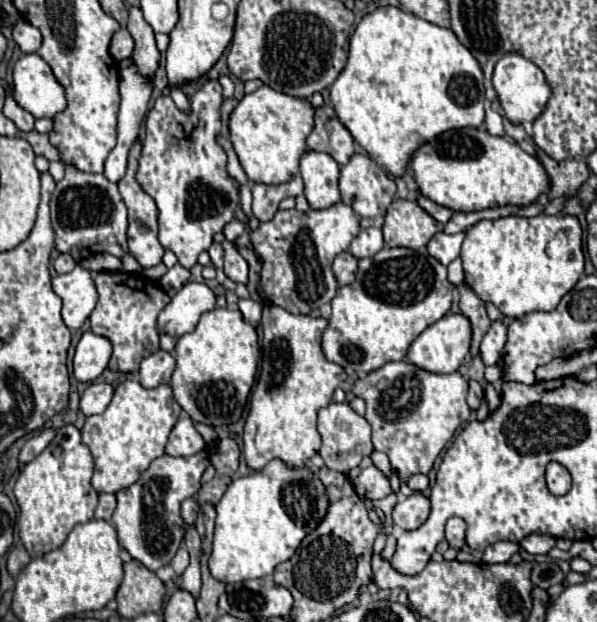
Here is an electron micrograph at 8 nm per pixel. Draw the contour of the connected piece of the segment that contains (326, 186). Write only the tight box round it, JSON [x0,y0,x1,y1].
[301,150,341,208]

